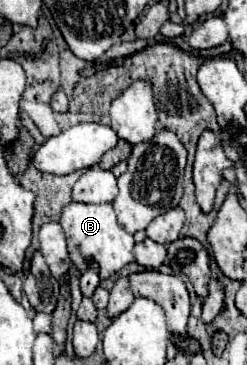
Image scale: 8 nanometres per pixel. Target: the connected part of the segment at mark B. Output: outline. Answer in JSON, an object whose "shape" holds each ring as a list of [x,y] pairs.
{"shape":[[[71,201],[63,207],[59,225],[67,235],[67,247],[71,255],[71,265],[75,269],[75,277],[81,277],[87,271],[87,259],[93,259],[99,265],[99,279],[105,281],[111,275],[119,273],[125,265],[133,261],[133,235],[127,233],[115,217],[111,203],[77,203]]]}

